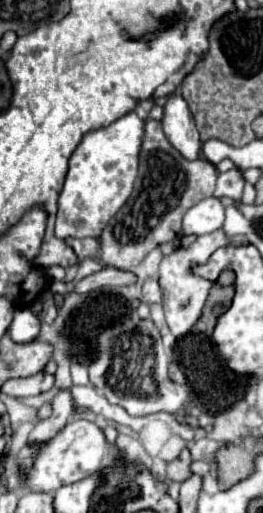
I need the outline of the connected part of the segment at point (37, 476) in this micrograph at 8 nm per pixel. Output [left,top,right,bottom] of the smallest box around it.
[24,419,106,491]

